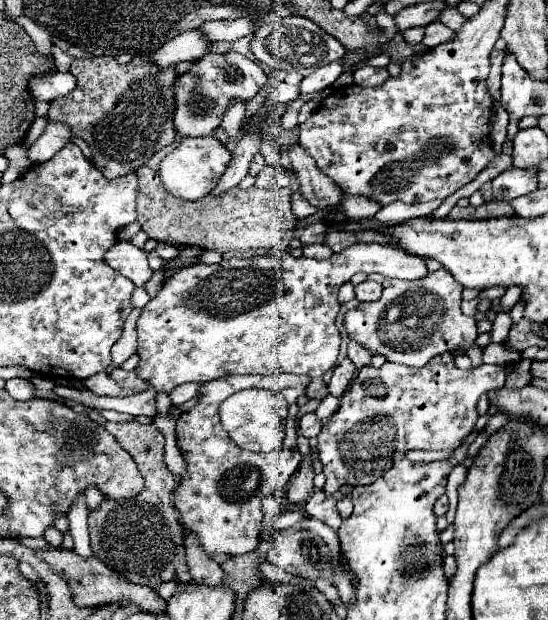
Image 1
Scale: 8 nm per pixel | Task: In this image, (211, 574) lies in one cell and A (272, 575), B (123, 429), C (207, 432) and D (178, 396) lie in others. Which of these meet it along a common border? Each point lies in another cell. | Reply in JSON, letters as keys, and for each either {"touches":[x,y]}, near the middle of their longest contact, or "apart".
{"A":"apart","B":{"touches":[185,555]},"C":{"touches":[199,541]},"D":"apart"}

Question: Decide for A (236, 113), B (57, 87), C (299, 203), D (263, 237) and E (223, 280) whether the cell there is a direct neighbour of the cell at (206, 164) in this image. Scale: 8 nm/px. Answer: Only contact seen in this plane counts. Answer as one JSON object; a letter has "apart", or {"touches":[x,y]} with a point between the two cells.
{"A":{"touches":[228,149]},"B":"apart","C":"apart","D":{"touches":[177,195]},"E":"apart"}

